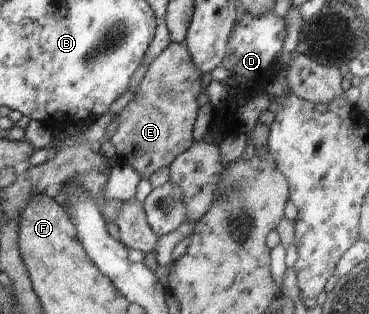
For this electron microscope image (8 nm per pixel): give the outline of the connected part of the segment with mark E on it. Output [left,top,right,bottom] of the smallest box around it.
[110,40,205,179]

